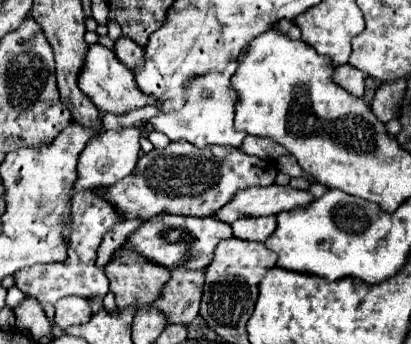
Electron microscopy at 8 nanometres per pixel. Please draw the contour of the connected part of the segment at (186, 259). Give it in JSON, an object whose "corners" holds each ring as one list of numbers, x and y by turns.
{"corners":[[160,214,146,222,142,222,132,234,126,236,126,242,120,246,122,250,134,250,142,258,172,268,188,268,202,270,212,260,212,252,216,244,224,238,232,238,232,228,226,222,216,218,194,218,194,216,176,216,176,214]]}

